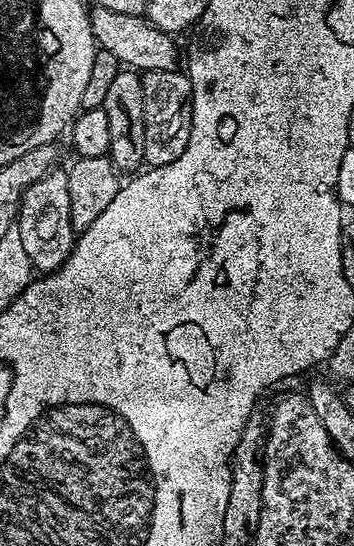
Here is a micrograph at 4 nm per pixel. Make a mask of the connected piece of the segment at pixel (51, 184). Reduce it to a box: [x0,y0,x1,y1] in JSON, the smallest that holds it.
[16,167,76,272]

